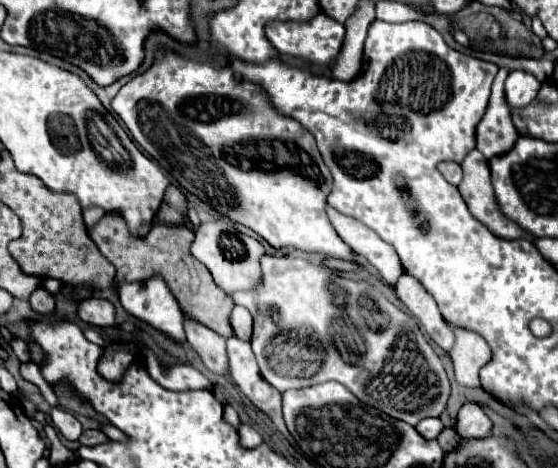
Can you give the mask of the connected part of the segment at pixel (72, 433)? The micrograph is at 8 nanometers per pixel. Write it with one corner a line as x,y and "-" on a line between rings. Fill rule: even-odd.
52,408
52,410
50,410
50,418
52,418
52,422
56,424
56,428
62,432
62,436
66,436
68,440
76,440
76,438
82,434
80,422
78,422
70,412

